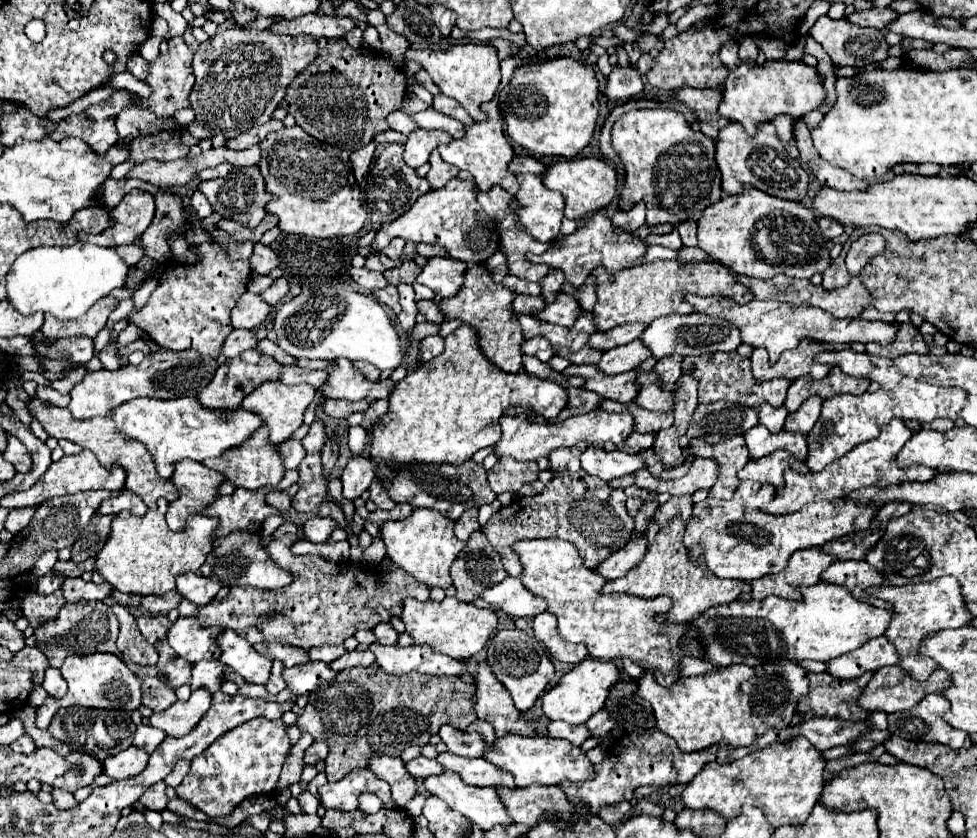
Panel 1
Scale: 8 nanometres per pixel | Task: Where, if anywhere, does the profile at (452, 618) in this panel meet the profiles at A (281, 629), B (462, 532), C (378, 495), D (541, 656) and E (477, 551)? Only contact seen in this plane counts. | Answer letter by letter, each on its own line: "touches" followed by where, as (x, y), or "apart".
A: touches (411, 597)
B: apart
C: apart
D: touches (489, 637)
E: touches (462, 601)

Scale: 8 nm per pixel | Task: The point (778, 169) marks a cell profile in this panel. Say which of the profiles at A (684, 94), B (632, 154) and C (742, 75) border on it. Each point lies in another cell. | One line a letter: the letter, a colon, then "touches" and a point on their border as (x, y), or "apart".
A: touches (721, 129)
B: touches (717, 168)
C: touches (746, 130)

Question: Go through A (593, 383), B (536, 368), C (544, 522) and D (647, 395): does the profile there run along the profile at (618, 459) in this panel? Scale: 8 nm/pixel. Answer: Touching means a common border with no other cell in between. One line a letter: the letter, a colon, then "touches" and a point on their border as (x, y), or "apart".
A: apart
B: apart
C: touches (586, 471)
D: apart

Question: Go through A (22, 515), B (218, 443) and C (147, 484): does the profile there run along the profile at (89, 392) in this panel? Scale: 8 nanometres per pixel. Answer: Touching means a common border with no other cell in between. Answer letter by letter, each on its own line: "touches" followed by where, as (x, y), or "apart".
A: apart
B: touches (151, 398)
C: touches (86, 418)

